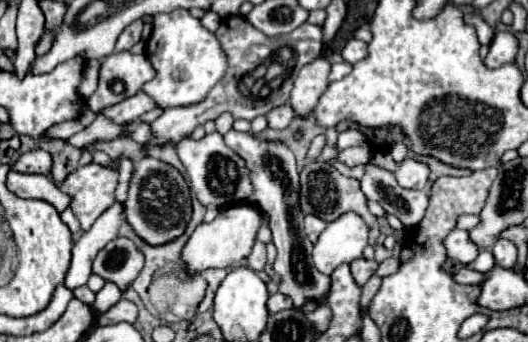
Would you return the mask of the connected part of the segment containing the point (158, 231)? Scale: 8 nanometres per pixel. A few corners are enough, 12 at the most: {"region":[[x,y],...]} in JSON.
{"region":[[155,157],[135,163],[123,213],[149,245],[191,217],[189,185]]}

